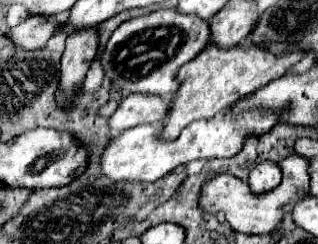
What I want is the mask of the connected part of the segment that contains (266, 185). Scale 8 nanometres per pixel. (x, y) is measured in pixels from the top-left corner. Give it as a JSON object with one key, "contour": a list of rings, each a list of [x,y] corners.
{"contour":[[[264,161],[250,173],[248,187],[252,193],[268,193],[280,185],[280,179],[282,179],[282,173],[278,165],[272,161]]]}

